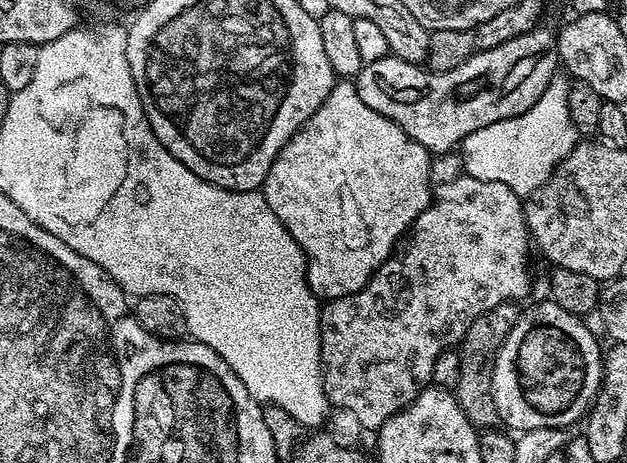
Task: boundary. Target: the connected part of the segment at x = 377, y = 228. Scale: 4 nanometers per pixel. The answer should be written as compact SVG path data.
M341 78L334 83L327 98L323 98L319 110L315 110L315 114L311 114L311 118L307 118L304 126L283 146L283 150L275 158L263 185L267 206L271 206L271 210L275 210L275 218L279 218L279 222L283 222L283 226L289 231L291 238L295 238L295 242L305 252L305 277L314 296L325 302L350 296L358 292L376 274L377 267L397 247L401 237L409 231L415 217L429 205L431 199L430 159L431 153L422 144L412 140L397 123L389 120L383 114L371 110L371 106L367 106L367 102L363 102L363 98L359 98L357 85L352 79Z

